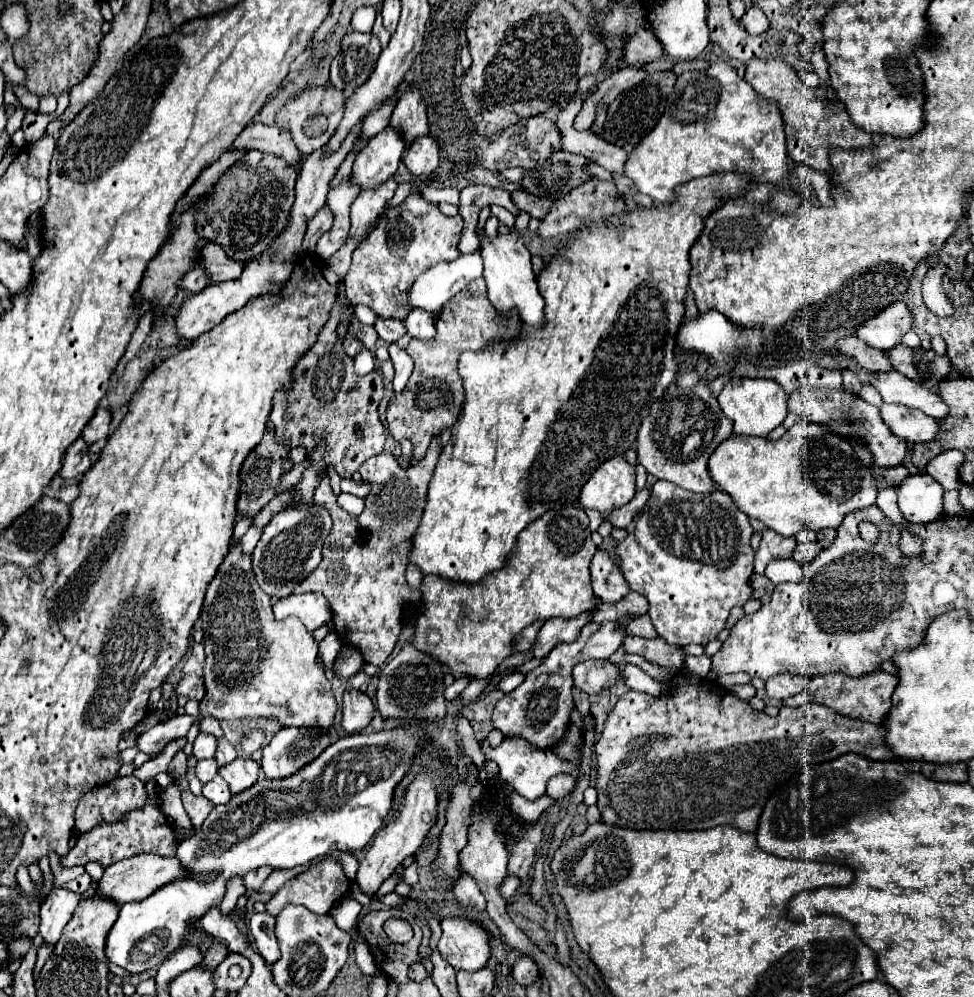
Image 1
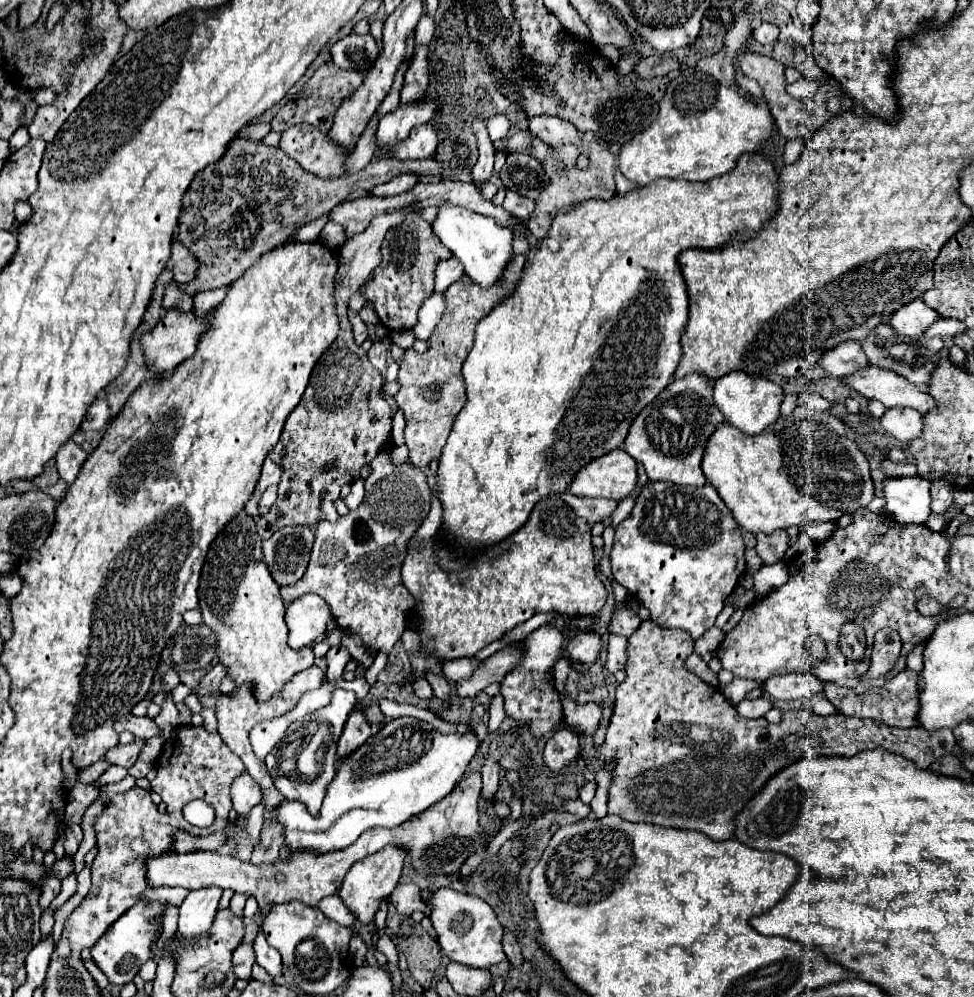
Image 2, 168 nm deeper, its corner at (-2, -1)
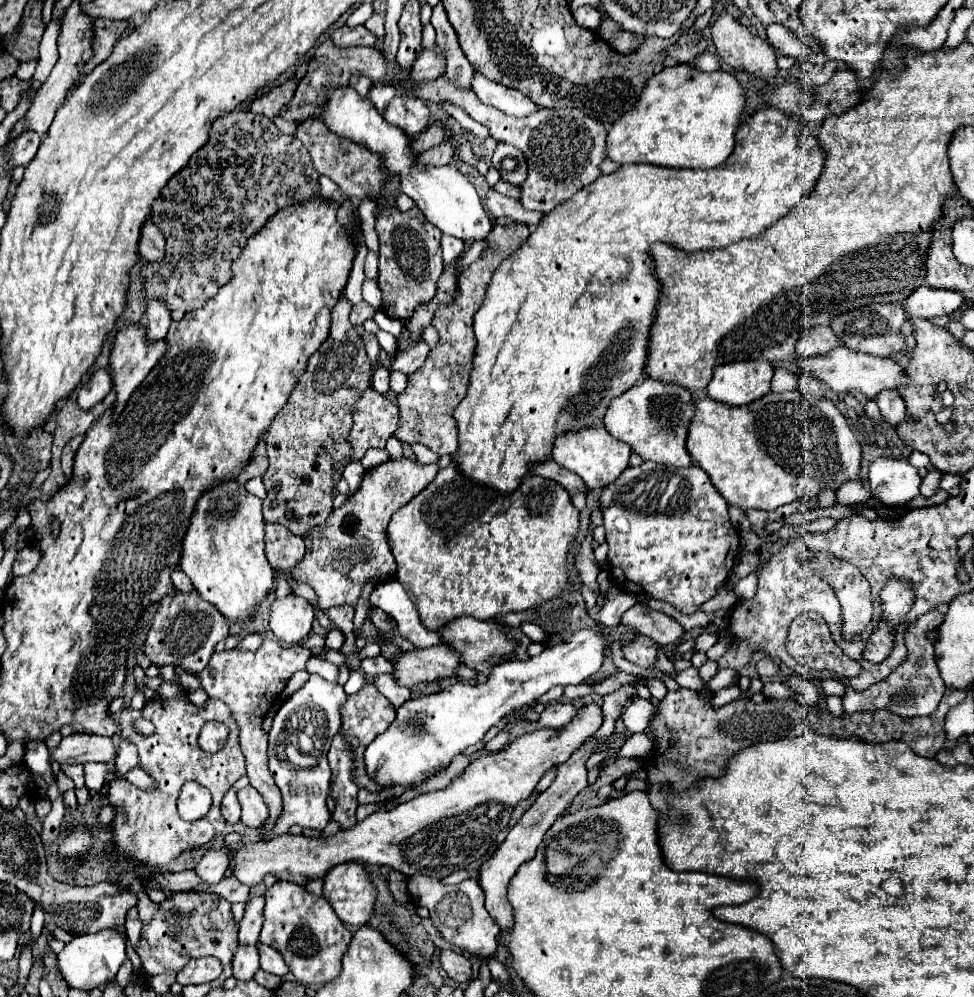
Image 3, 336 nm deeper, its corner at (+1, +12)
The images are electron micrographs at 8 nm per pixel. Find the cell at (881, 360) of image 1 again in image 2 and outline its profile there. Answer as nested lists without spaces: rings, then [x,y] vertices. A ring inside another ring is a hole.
[[[846,341],[844,345],[836,345],[824,357],[820,357],[818,365],[834,377],[844,377],[852,373],[854,369],[862,369],[864,365],[870,365],[868,359],[864,359],[864,351],[860,349],[858,341]]]

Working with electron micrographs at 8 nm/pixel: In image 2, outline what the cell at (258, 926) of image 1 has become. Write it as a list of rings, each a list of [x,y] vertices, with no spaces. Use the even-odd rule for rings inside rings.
[[[262,931],[254,939],[254,951],[256,951],[256,963],[262,969],[266,969],[272,977],[282,975],[282,959],[280,959],[280,953],[266,943],[266,937],[264,937]]]

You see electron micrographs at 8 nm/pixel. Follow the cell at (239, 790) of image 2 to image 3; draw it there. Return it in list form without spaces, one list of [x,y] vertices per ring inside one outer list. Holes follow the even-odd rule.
[[[245,786],[245,788],[241,788],[237,792],[237,798],[239,798],[239,804],[243,808],[241,822],[245,826],[259,828],[265,822],[265,818],[267,818],[267,806],[261,800],[261,794],[253,786]]]

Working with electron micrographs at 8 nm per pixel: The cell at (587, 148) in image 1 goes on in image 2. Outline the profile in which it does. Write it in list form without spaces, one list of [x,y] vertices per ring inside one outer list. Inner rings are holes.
[[[536,115],[536,117],[526,117],[528,129],[540,137],[544,143],[552,145],[562,145],[562,143],[580,143],[582,133],[578,129],[572,129],[568,121],[560,117],[550,117],[550,115]]]

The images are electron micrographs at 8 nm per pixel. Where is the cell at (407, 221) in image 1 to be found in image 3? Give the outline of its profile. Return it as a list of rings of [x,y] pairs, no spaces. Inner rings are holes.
[[[395,206],[385,208],[375,224],[379,236],[379,288],[383,294],[383,312],[389,318],[407,320],[411,318],[417,304],[425,304],[433,298],[437,290],[437,278],[443,272],[441,260],[441,230],[433,228],[421,214],[417,206],[407,212],[397,210]]]

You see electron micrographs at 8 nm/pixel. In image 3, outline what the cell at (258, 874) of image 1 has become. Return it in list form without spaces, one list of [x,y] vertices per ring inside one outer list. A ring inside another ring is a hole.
[[[265,640],[261,644],[261,648],[255,652],[229,650],[229,652],[213,654],[213,658],[205,666],[205,670],[199,674],[199,680],[205,688],[205,692],[211,698],[225,702],[231,710],[235,724],[239,726],[239,744],[247,758],[247,778],[249,778],[251,786],[263,796],[263,800],[269,808],[269,816],[267,816],[265,824],[259,828],[261,838],[267,836],[275,828],[275,824],[281,816],[281,790],[277,788],[277,784],[267,768],[267,734],[261,724],[269,712],[269,706],[277,700],[277,696],[287,686],[287,680],[297,670],[305,670],[311,656],[313,656],[311,650],[301,648],[297,644],[281,646],[275,640]]]

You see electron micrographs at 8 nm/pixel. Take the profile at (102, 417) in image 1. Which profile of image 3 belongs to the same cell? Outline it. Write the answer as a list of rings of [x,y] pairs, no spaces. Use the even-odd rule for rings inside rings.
[[[97,370],[79,390],[77,404],[81,410],[91,410],[95,404],[103,402],[111,392],[111,376],[107,370]]]

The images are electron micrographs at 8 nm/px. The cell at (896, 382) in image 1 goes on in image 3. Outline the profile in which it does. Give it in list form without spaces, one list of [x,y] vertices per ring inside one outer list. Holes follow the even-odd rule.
[[[837,346],[835,350],[831,350],[825,356],[803,358],[797,364],[789,364],[789,368],[793,372],[797,372],[797,368],[801,368],[801,372],[815,374],[835,392],[861,392],[867,398],[873,398],[877,392],[891,390],[891,388],[897,388],[897,386],[909,382],[909,378],[905,376],[905,370],[893,358],[891,360],[889,358],[877,358],[877,356],[869,356],[863,352],[853,352],[845,346]]]

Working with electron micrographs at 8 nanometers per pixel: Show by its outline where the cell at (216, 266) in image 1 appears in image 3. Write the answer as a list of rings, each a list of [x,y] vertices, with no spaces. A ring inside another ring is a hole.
[[[147,220],[143,224],[141,242],[139,242],[139,254],[141,254],[143,260],[149,260],[149,262],[165,260],[165,236],[157,228],[157,224],[153,224],[151,220]]]

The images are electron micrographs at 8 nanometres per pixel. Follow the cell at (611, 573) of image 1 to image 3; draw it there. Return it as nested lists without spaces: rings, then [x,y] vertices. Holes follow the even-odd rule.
[[[645,604],[631,606],[621,616],[621,624],[625,624],[627,628],[633,628],[639,634],[653,638],[659,646],[673,644],[683,634],[683,628],[671,616],[667,616],[663,612],[649,610]]]

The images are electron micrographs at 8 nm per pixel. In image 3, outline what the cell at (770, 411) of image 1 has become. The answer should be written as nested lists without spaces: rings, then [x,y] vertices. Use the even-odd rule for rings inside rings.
[[[765,360],[721,364],[713,370],[707,386],[709,398],[729,406],[745,406],[769,392],[771,378],[773,366]]]

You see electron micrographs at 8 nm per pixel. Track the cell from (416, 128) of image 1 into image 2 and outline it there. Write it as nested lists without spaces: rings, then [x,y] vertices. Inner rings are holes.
[[[418,47],[404,73],[400,101],[418,101],[428,89],[428,47]]]

